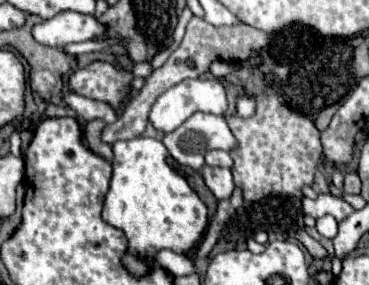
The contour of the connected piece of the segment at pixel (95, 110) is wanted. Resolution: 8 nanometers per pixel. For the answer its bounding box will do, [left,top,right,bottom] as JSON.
[62,92,118,124]

